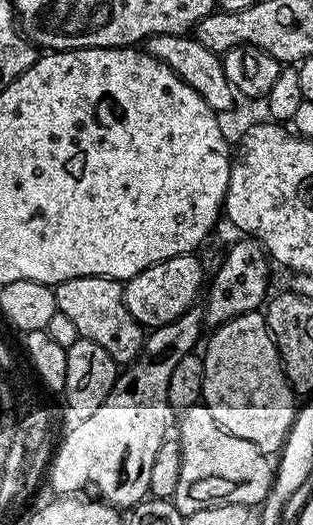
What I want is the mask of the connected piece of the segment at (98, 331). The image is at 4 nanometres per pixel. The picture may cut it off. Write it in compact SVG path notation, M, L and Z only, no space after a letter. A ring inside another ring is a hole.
M103 276L88 278L68 278L54 288L56 306L60 314L65 314L76 325L79 337L96 342L96 346L104 346L108 354L119 364L131 364L138 357L144 339L141 324L128 314L128 306L124 306L123 285L116 280Z

